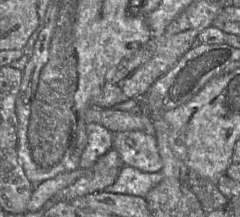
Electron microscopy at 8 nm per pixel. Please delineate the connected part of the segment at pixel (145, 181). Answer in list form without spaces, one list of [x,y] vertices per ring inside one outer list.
[[[123,165],[117,180],[103,191],[145,197],[162,178],[162,169],[159,172],[148,173]]]

